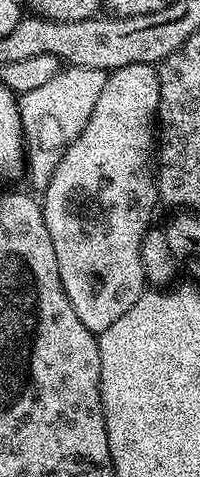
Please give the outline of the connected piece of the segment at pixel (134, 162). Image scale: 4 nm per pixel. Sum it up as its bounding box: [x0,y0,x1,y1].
[43,62,159,332]

